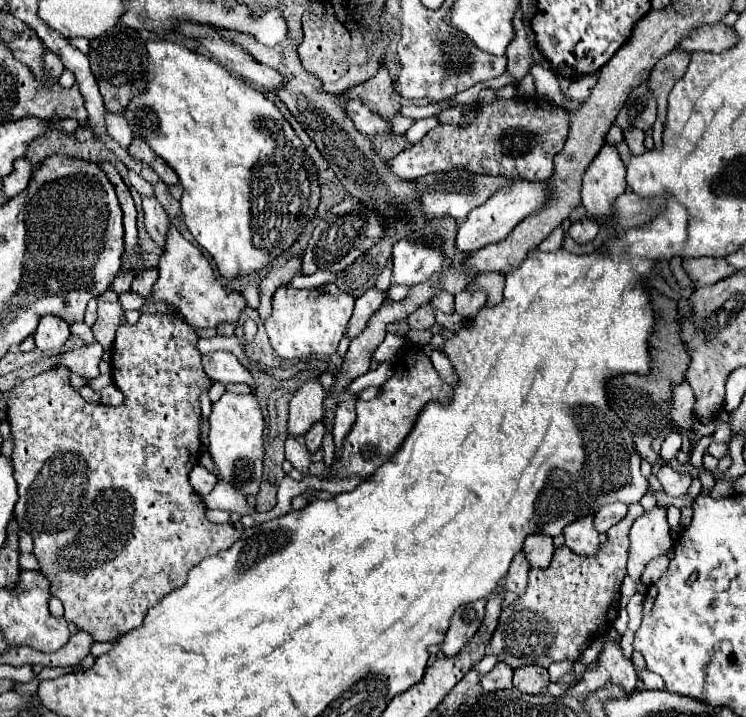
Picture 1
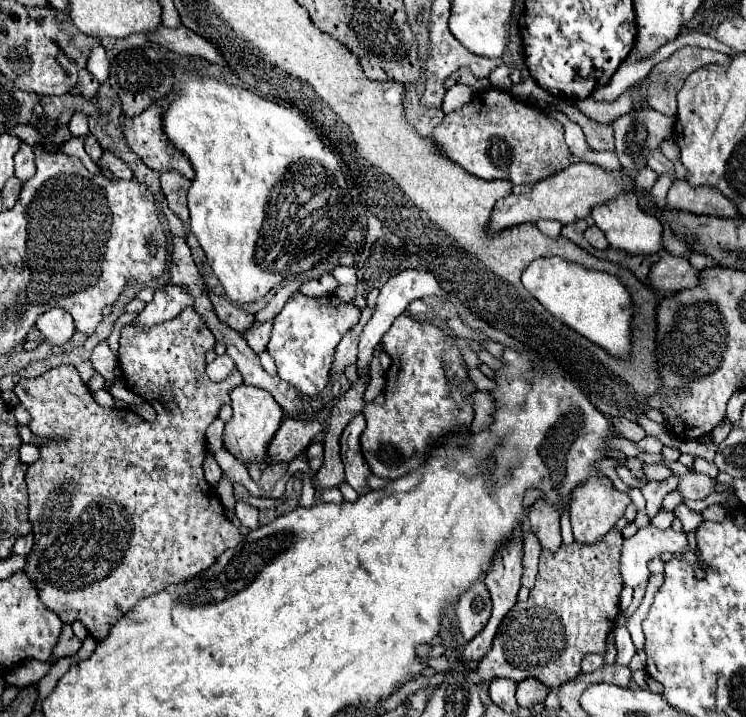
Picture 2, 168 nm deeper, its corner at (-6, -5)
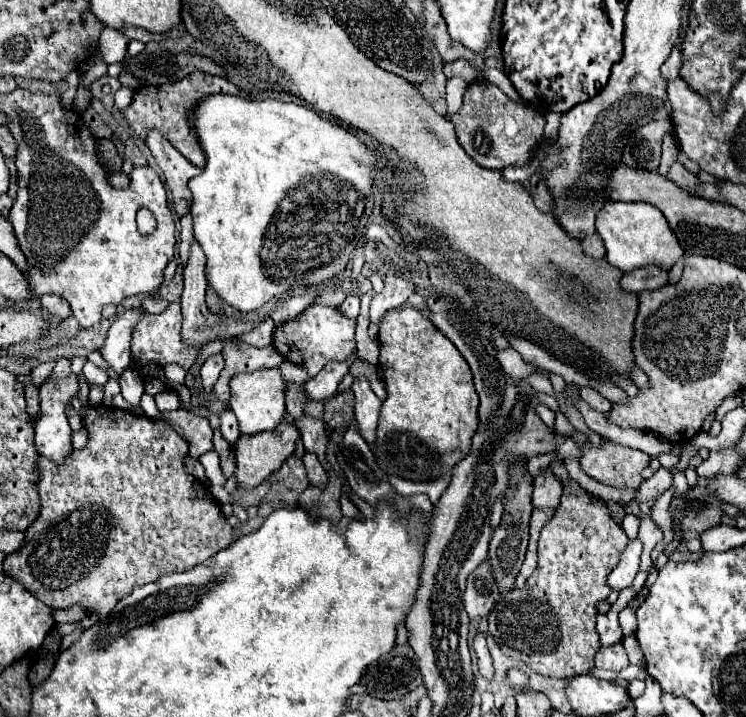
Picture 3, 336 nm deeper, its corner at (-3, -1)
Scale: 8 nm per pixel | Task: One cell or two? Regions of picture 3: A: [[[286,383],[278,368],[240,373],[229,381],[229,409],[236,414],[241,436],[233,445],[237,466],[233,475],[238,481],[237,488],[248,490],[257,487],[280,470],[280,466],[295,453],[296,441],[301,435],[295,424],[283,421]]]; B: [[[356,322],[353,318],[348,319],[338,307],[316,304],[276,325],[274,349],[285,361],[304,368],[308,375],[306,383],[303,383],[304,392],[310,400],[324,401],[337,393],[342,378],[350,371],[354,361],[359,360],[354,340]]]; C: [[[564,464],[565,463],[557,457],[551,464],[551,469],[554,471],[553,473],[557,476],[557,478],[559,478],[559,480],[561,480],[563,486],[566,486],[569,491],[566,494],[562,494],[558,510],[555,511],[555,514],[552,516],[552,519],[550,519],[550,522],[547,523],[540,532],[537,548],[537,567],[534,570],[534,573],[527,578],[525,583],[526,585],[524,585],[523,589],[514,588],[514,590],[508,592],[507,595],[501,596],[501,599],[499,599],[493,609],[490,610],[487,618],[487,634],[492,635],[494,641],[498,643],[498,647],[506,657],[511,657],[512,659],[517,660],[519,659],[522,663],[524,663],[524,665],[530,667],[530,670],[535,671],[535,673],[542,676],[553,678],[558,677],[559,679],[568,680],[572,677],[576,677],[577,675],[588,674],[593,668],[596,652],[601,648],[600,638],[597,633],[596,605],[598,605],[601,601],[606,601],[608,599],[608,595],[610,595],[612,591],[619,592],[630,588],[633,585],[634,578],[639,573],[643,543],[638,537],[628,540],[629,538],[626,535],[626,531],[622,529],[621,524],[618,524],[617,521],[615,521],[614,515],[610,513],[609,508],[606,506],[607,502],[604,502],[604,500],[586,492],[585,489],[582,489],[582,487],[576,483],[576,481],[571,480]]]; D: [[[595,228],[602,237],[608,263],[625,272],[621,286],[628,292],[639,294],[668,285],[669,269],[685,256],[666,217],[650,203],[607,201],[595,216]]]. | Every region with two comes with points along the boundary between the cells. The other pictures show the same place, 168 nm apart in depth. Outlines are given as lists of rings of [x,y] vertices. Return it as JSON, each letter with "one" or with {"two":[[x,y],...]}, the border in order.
{"A":{"two":[[282,421],[271,430],[263,430],[256,434],[243,434],[241,436]]},"B":{"two":[[355,350],[342,360],[330,360],[308,379]]},"C":{"two":[[627,539],[620,557],[607,575],[607,584],[613,590]]},"D":{"two":[[668,270],[657,264],[646,264],[625,272]]}}

